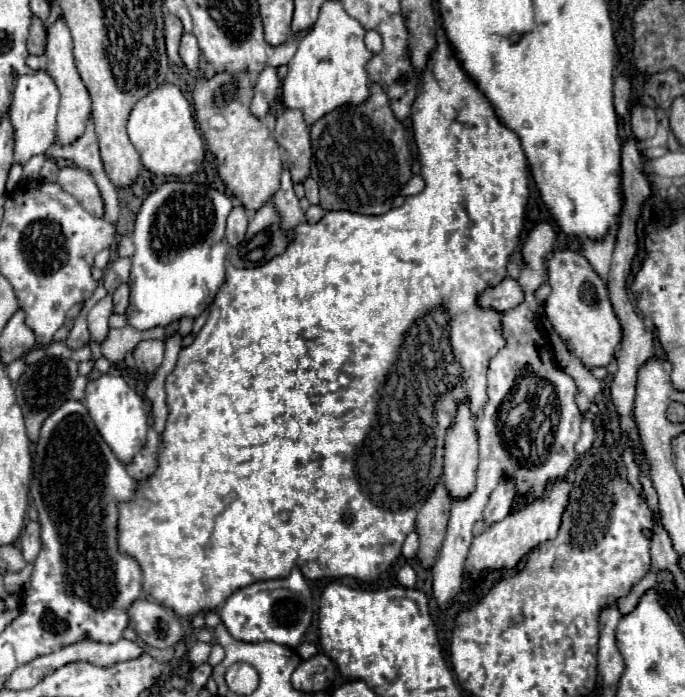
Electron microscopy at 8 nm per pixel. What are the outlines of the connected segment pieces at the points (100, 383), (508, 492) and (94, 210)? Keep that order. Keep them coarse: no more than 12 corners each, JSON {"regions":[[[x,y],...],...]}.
{"regions":[[[122,376],[88,382],[84,404],[122,464],[144,448],[148,418]],[[500,480],[484,508],[486,528],[510,514],[514,482]],[[64,166],[58,184],[92,216],[104,214],[100,190],[88,170]]]}

